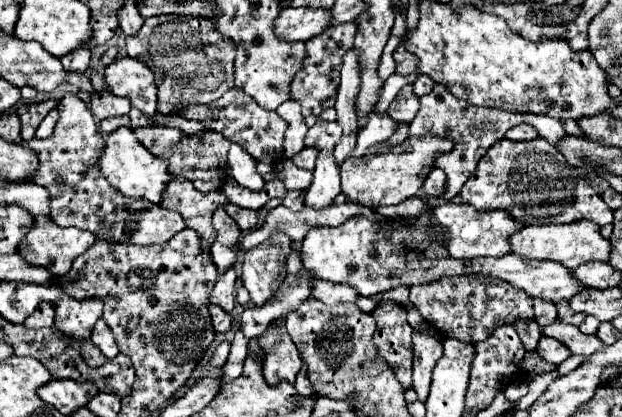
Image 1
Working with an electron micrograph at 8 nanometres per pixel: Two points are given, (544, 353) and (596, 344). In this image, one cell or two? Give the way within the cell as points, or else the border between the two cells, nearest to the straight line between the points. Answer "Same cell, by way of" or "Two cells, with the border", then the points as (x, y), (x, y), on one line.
Two cells, with the border (542, 334), (554, 338), (559, 342), (562, 342), (570, 350), (570, 355)

